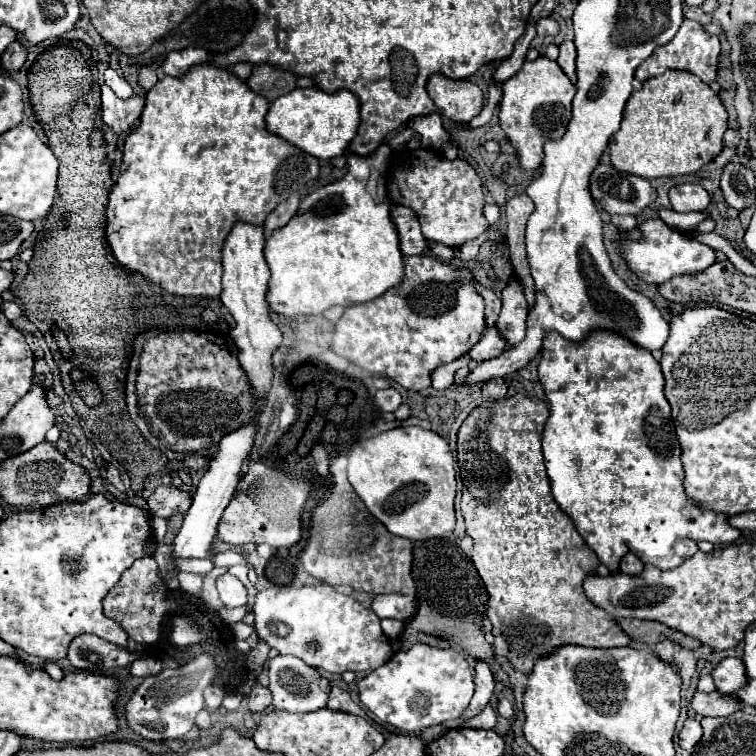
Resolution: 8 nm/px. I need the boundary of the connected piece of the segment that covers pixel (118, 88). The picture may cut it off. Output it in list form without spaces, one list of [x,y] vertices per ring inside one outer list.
[[[106,69],[104,71],[104,79],[106,79],[106,83],[118,93],[118,97],[122,97],[122,99],[128,99],[130,95],[132,95],[132,87],[114,71],[114,69]]]

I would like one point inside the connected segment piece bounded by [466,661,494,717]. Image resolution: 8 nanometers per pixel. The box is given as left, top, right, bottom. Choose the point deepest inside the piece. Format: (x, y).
(484, 681)

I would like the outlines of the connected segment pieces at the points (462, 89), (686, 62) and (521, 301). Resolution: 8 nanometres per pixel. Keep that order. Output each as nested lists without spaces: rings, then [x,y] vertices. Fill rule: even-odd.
[[[438,73],[430,77],[426,89],[436,111],[456,123],[468,123],[484,107],[482,89],[468,79],[448,79]]]
[[[684,19],[682,27],[678,29],[676,37],[666,43],[666,47],[658,47],[658,51],[654,51],[654,55],[650,55],[650,59],[646,59],[646,63],[642,63],[636,71],[636,79],[638,81],[646,81],[654,75],[662,75],[668,69],[678,69],[678,71],[688,71],[698,75],[704,83],[714,83],[716,79],[716,65],[718,65],[718,53],[720,53],[720,41],[716,35],[708,35],[700,23],[692,21],[692,19]]]
[[[514,279],[502,291],[502,311],[496,321],[496,329],[510,345],[516,345],[526,335],[526,317],[528,305],[522,293],[522,285]]]

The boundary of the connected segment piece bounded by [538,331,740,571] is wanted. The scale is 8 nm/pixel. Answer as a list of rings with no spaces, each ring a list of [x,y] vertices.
[[[546,331],[546,339],[542,341],[540,351],[542,351],[542,359],[540,359],[538,375],[540,375],[540,383],[544,387],[548,407],[550,407],[550,417],[546,421],[544,435],[542,435],[542,451],[544,451],[544,463],[546,463],[548,477],[550,477],[552,495],[554,495],[554,501],[558,503],[558,507],[574,521],[574,525],[576,525],[578,533],[582,535],[582,539],[586,541],[586,545],[598,555],[600,563],[610,567],[610,571],[616,571],[620,559],[628,551],[636,553],[644,563],[648,563],[650,559],[666,557],[670,553],[670,549],[674,547],[674,543],[678,541],[678,565],[680,565],[684,559],[698,551],[697,544],[700,541],[710,541],[714,545],[726,545],[740,537],[740,529],[732,527],[728,523],[726,515],[720,515],[716,511],[704,511],[704,509],[696,507],[694,503],[690,503],[690,499],[684,493],[684,487],[682,487],[684,469],[682,469],[682,461],[680,461],[680,443],[676,439],[674,425],[670,419],[670,405],[664,397],[664,375],[660,371],[660,363],[652,357],[650,351],[642,351],[642,347],[634,347],[634,343],[630,343],[630,339],[622,339],[622,335],[612,333],[612,331],[594,331],[594,335],[588,335],[586,339],[582,339],[582,343],[570,343],[568,339],[562,339],[562,335],[558,335],[556,331]]]

